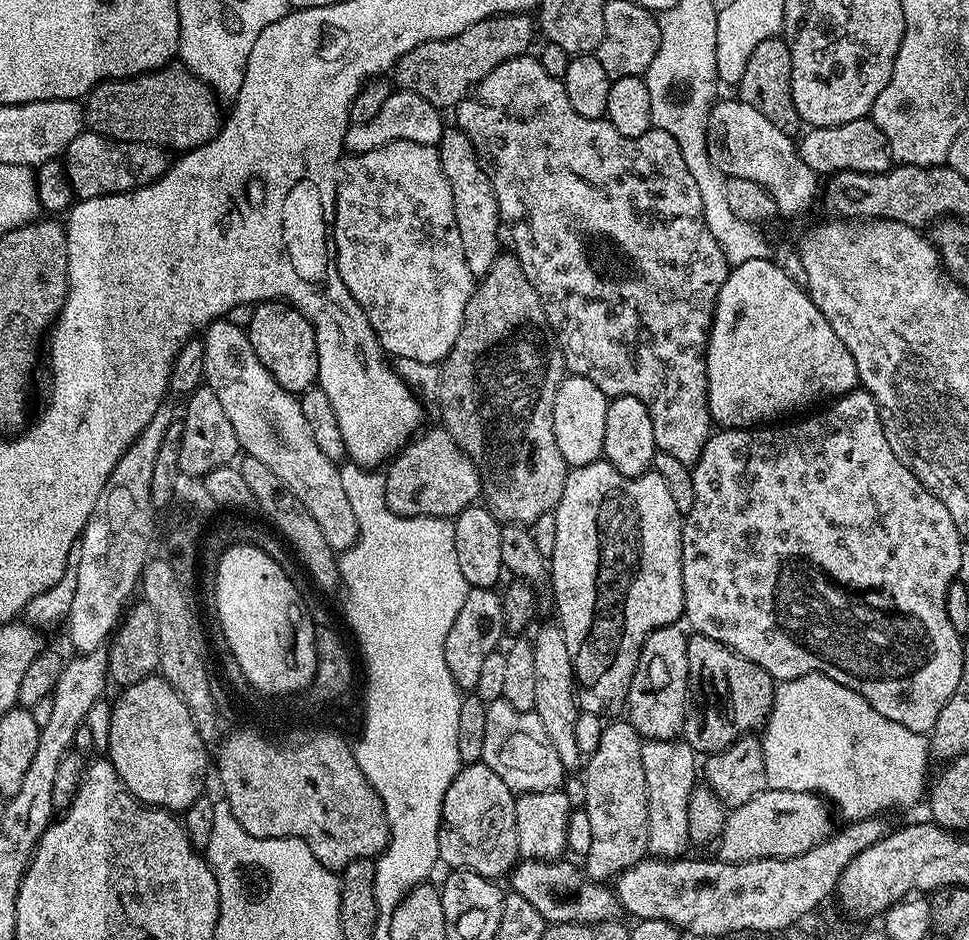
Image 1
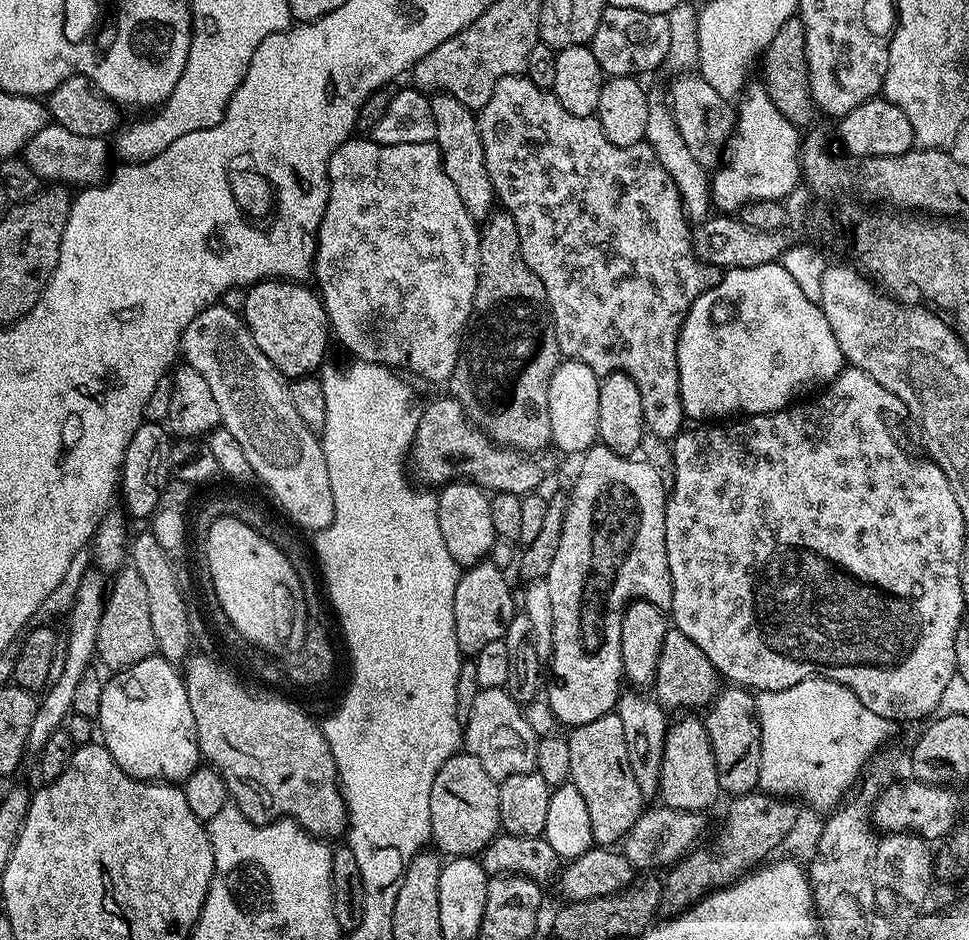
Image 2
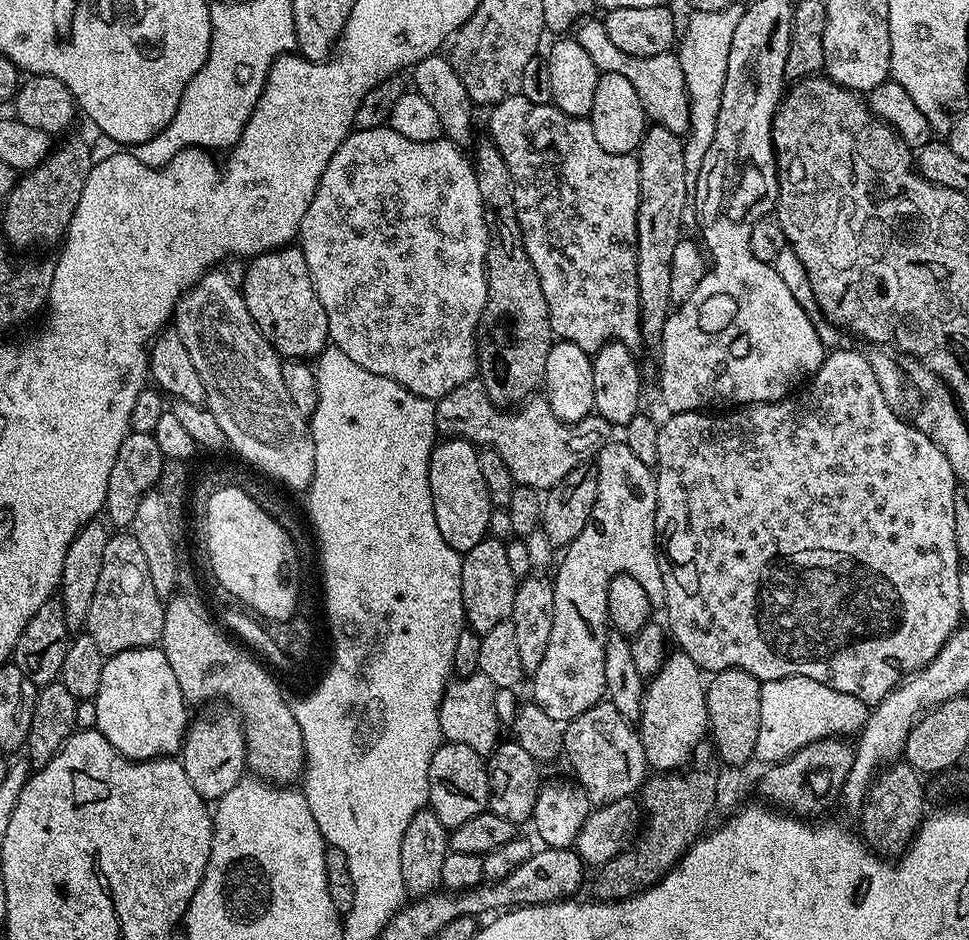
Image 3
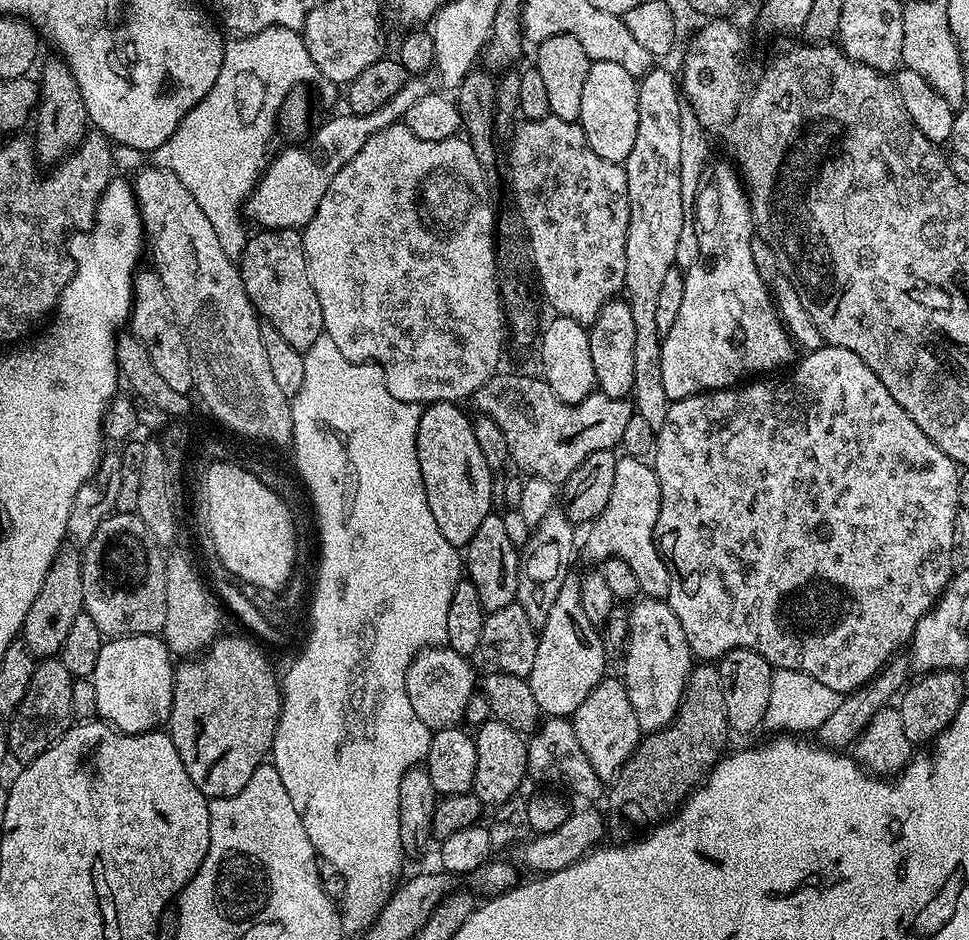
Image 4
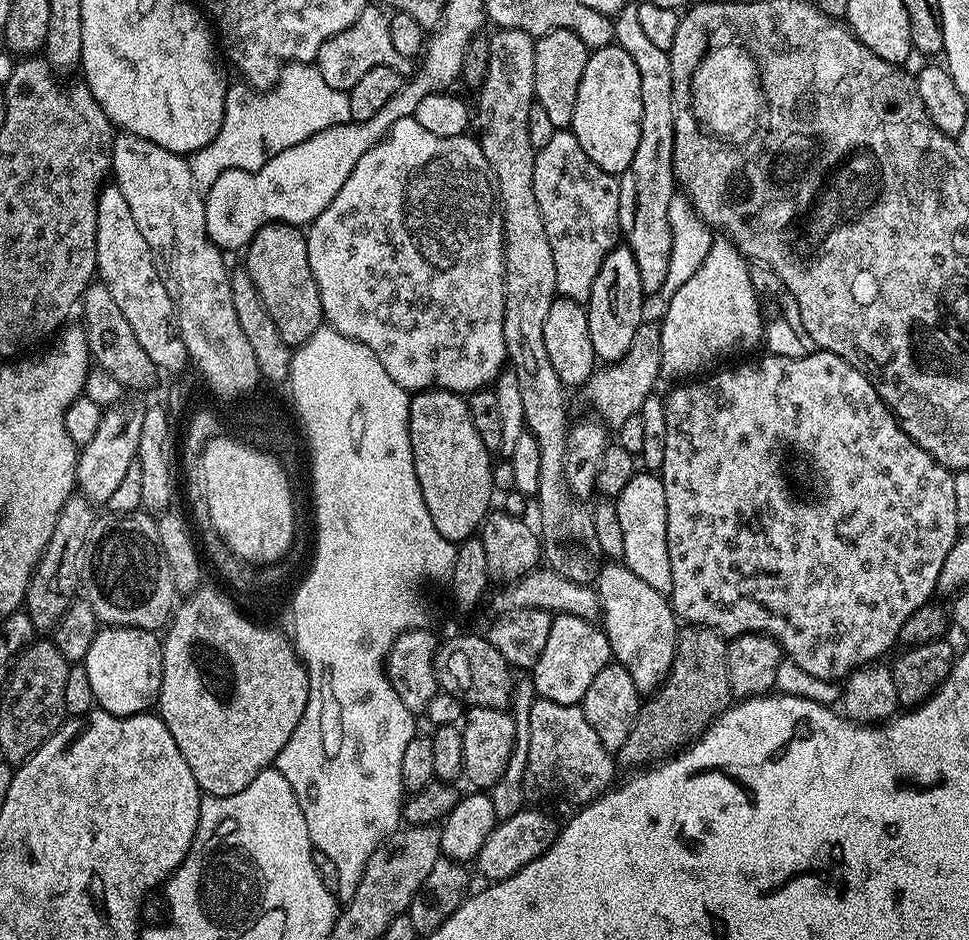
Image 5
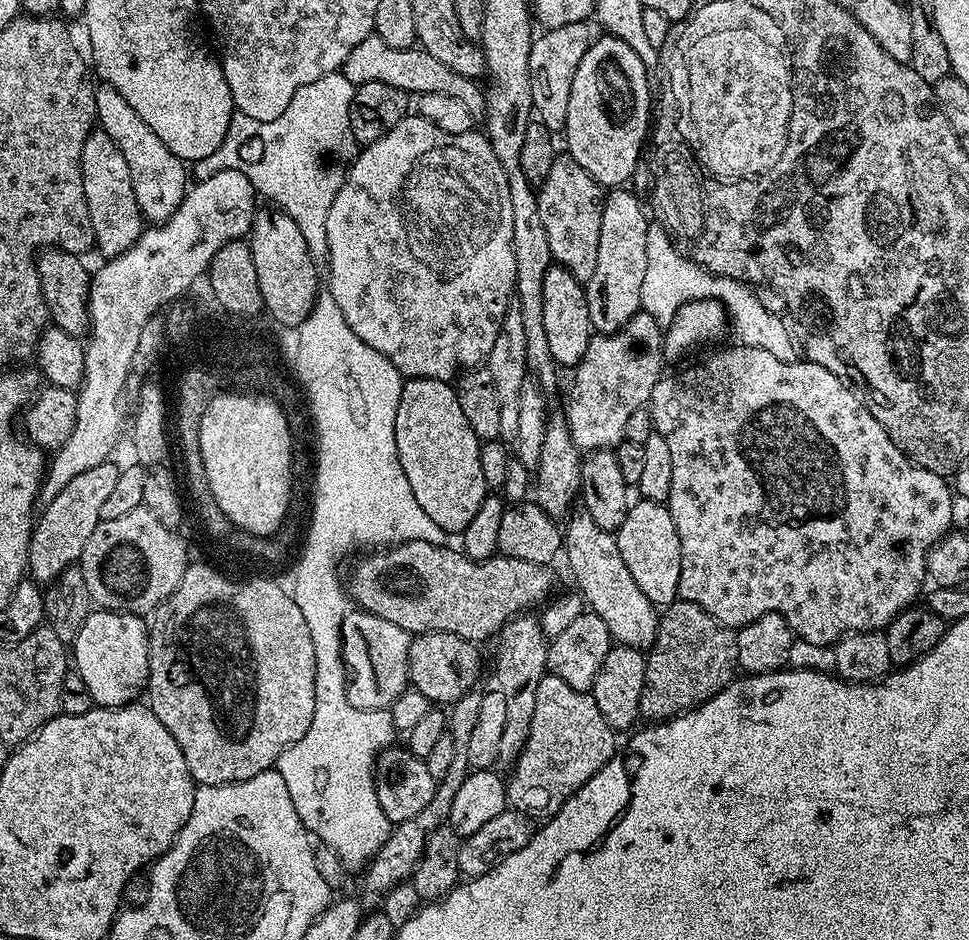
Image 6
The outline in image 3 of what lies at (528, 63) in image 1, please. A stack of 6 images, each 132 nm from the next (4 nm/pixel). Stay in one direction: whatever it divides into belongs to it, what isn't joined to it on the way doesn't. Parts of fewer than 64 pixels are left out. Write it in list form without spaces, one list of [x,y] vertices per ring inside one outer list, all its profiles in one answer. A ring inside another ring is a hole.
[[[522,95],[507,96],[502,103],[495,105],[488,116],[487,135],[498,146],[498,154],[506,158],[506,166],[510,169],[510,178],[514,186],[514,206],[518,214],[518,222],[522,226],[522,238],[526,246],[526,254],[530,254],[530,262],[534,262],[534,270],[538,270],[538,282],[542,282],[542,294],[546,294],[546,306],[550,314],[550,326],[553,337],[574,342],[574,346],[582,346],[590,354],[610,343],[624,344],[635,349],[641,343],[640,335],[640,299],[638,298],[638,258],[636,257],[636,227],[638,226],[638,202],[640,201],[640,162],[632,154],[610,154],[598,146],[598,138],[594,138],[591,119],[582,116],[567,116],[555,104],[535,104]]]

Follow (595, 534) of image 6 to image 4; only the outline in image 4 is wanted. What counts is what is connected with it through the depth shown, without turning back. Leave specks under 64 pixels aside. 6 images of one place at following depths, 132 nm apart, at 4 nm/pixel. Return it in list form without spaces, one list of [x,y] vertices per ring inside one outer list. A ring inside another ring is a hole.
[[[640,598],[632,606],[632,613],[626,616],[628,639],[623,649],[622,679],[630,698],[630,706],[634,706],[634,718],[638,718],[641,733],[647,734],[667,728],[676,716],[684,700],[688,675],[694,667],[694,657],[686,642],[686,634],[682,634],[682,622],[678,622],[674,610],[667,602],[660,598]]]

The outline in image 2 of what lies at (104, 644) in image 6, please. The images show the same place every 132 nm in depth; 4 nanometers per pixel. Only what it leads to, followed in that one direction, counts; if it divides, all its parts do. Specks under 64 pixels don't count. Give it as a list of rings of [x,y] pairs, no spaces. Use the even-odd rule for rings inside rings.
[[[153,654],[129,668],[121,668],[107,678],[102,688],[101,710],[98,717],[98,728],[104,737],[102,743],[108,753],[135,780],[151,780],[153,782],[183,782],[188,775],[201,767],[202,757],[194,713],[190,711],[190,698],[186,698],[186,686],[183,675],[177,665],[165,660],[159,654]]]

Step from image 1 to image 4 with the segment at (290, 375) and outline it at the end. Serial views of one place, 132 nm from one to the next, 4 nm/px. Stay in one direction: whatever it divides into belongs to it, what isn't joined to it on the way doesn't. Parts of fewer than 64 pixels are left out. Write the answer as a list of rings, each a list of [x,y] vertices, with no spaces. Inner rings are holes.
[[[266,228],[257,233],[245,239],[244,252],[238,261],[242,286],[246,286],[246,294],[261,321],[274,326],[294,350],[306,353],[324,335],[324,319],[318,294],[310,286],[306,270],[304,237],[295,228]]]

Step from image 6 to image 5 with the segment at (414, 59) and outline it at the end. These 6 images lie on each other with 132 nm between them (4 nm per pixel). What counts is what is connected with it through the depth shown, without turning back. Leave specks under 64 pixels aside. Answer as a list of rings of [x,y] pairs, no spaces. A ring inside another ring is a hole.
[[[370,6],[362,10],[362,14],[358,14],[358,18],[350,26],[346,26],[346,30],[322,42],[322,50],[316,55],[314,66],[322,74],[322,78],[326,78],[326,83],[334,86],[334,90],[350,91],[354,82],[359,82],[368,71],[374,70],[374,66],[390,66],[401,74],[413,71],[413,61],[407,56],[398,54],[393,45],[388,25],[390,16],[383,7],[381,8]]]

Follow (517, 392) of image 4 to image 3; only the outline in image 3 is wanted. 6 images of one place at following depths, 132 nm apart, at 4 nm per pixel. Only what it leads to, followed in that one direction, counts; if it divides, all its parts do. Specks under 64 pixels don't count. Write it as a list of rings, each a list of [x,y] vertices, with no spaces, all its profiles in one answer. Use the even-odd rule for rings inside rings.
[[[478,378],[454,386],[450,394],[435,401],[435,406],[436,426],[445,437],[496,449],[516,483],[537,490],[547,490],[562,482],[570,470],[591,461],[613,439],[614,425],[606,422],[606,418],[593,414],[576,424],[567,424],[557,418],[547,399],[540,394],[525,400],[518,410],[498,408]]]

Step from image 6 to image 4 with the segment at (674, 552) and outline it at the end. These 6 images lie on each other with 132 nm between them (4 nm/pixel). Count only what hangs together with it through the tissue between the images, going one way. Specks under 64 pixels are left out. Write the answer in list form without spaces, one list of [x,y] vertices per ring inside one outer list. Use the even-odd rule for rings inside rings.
[[[621,455],[614,466],[614,491],[610,494],[610,502],[606,502],[606,510],[602,510],[602,514],[597,520],[592,521],[587,529],[587,532],[589,531],[588,541],[584,544],[589,558],[597,560],[597,562],[607,560],[609,556],[617,556],[630,562],[640,583],[640,591],[648,598],[667,597],[670,590],[670,570],[661,558],[659,548],[656,547],[656,523],[658,522],[659,509],[660,487],[655,467],[647,459]]]

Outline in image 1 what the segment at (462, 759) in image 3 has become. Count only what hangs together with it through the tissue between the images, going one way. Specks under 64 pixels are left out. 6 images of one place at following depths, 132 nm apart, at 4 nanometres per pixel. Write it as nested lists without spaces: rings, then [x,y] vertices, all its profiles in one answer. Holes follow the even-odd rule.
[[[466,764],[456,773],[454,782],[444,792],[444,805],[440,815],[440,833],[438,834],[438,846],[440,847],[440,860],[448,863],[452,870],[473,872],[487,880],[499,881],[500,876],[507,877],[521,859],[518,846],[518,826],[514,822],[514,806],[516,796],[490,770],[485,764]]]

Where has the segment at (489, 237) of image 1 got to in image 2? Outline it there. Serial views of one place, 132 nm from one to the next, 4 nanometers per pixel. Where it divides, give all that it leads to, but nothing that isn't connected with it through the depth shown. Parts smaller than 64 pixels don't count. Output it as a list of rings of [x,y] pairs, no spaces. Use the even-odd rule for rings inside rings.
[[[449,92],[433,95],[431,101],[436,123],[434,143],[440,147],[440,157],[446,174],[450,174],[450,182],[454,182],[455,188],[458,189],[462,206],[466,206],[466,210],[477,222],[483,222],[492,215],[497,199],[494,186],[490,182],[490,174],[486,170],[477,113]]]

